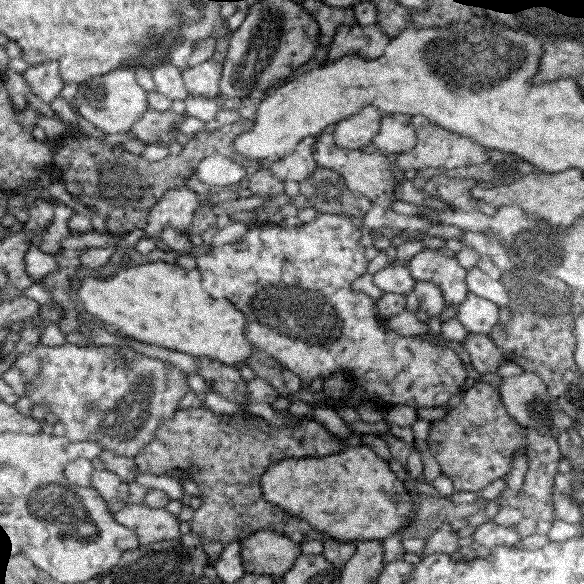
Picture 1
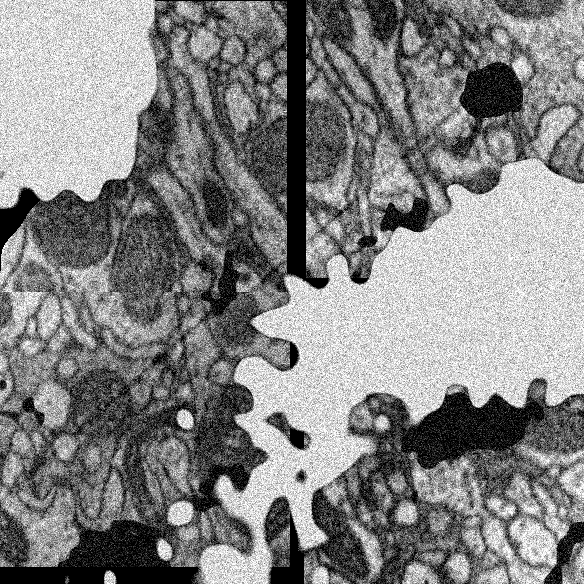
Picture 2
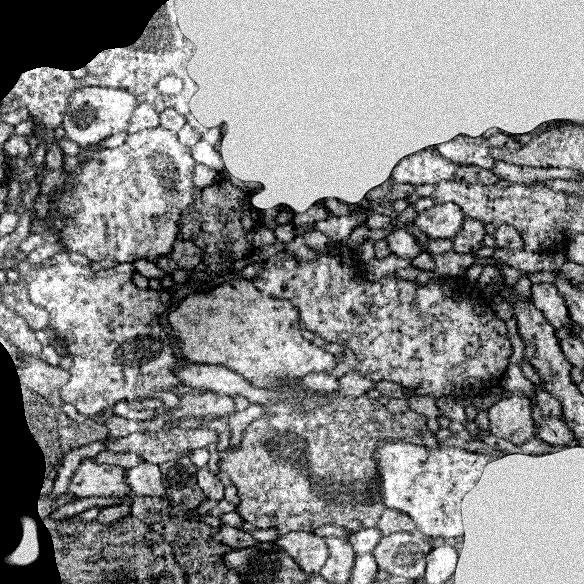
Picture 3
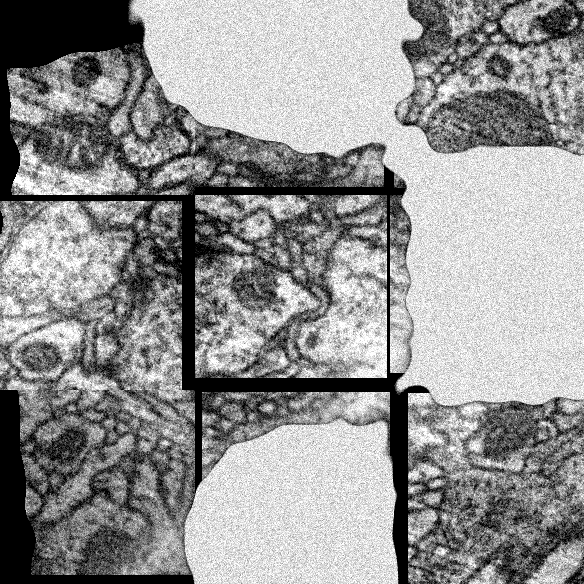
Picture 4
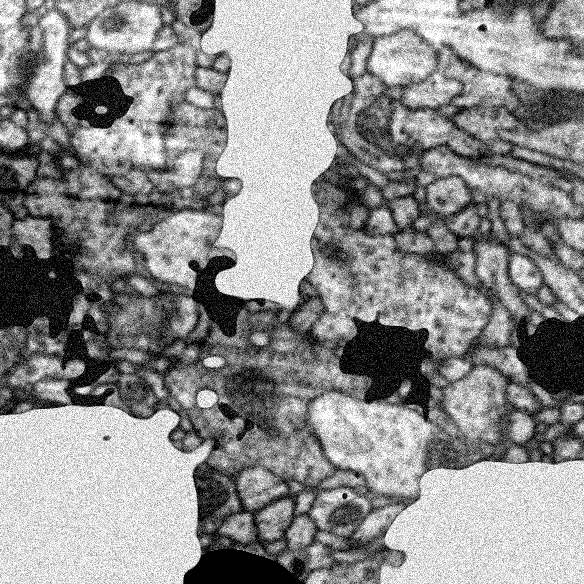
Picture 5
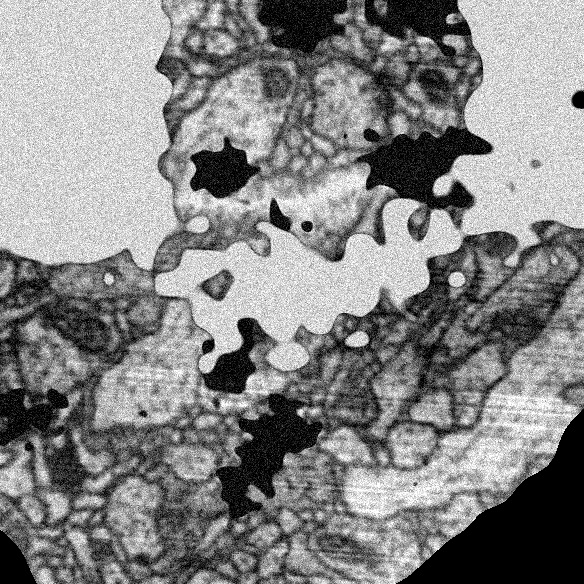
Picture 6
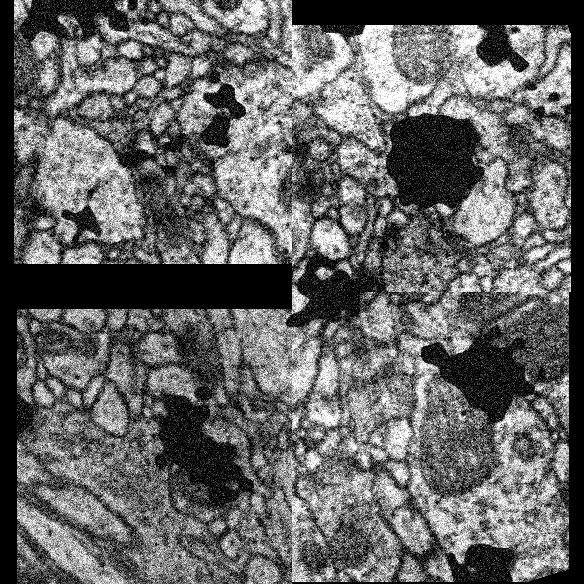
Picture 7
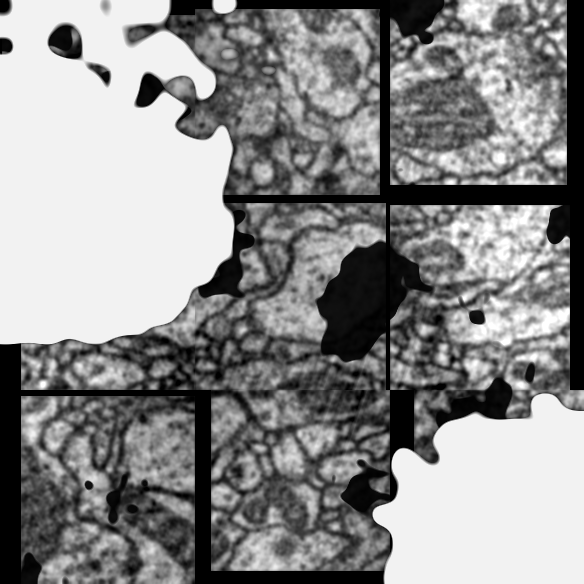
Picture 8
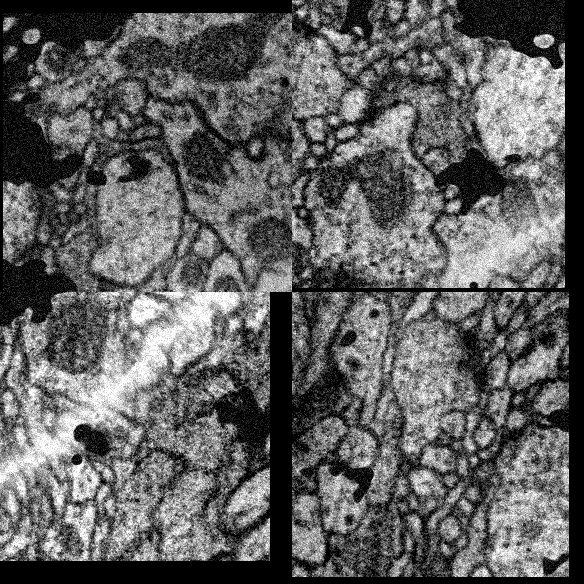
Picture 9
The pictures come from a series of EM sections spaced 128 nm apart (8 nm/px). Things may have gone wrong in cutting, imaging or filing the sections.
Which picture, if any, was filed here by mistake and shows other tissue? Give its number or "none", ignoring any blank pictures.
2

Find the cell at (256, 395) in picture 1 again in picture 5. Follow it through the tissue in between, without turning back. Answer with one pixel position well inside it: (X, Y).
(303, 320)

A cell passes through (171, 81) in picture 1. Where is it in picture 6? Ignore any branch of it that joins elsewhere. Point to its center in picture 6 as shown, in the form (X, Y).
(269, 563)

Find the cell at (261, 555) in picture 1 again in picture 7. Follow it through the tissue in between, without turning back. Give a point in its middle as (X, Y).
(109, 411)

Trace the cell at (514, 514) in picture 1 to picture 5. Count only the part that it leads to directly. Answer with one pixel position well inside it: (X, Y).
(522, 426)

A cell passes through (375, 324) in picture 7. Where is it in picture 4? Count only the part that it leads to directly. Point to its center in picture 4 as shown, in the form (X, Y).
(525, 116)

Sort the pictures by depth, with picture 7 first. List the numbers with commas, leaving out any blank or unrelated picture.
7, 4, 8, 9, 3, 5, 6, 1

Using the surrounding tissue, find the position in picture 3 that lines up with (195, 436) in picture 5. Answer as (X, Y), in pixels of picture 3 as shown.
(244, 504)

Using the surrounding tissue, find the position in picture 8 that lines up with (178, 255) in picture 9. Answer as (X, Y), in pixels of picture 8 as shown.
(222, 463)

